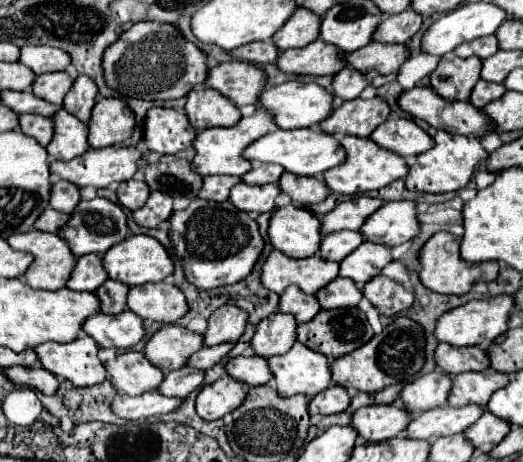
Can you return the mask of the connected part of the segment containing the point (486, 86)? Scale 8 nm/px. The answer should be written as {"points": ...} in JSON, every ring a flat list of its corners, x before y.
{"points":[[479,80,477,86,471,92,469,102,477,108,485,108,489,102,501,98,505,92,507,92,507,88,503,84,493,84,493,82,487,82,487,80]]}

